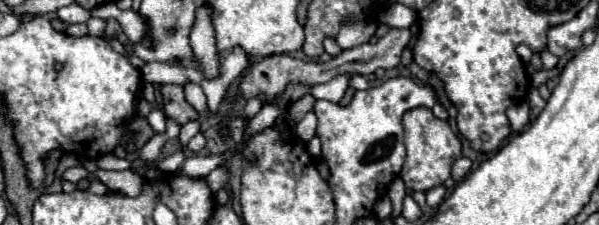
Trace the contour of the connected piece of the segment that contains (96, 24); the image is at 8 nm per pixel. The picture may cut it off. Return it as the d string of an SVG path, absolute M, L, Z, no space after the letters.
M92 17L87 22L88 34L96 37L103 37L105 34L106 21L101 18Z

